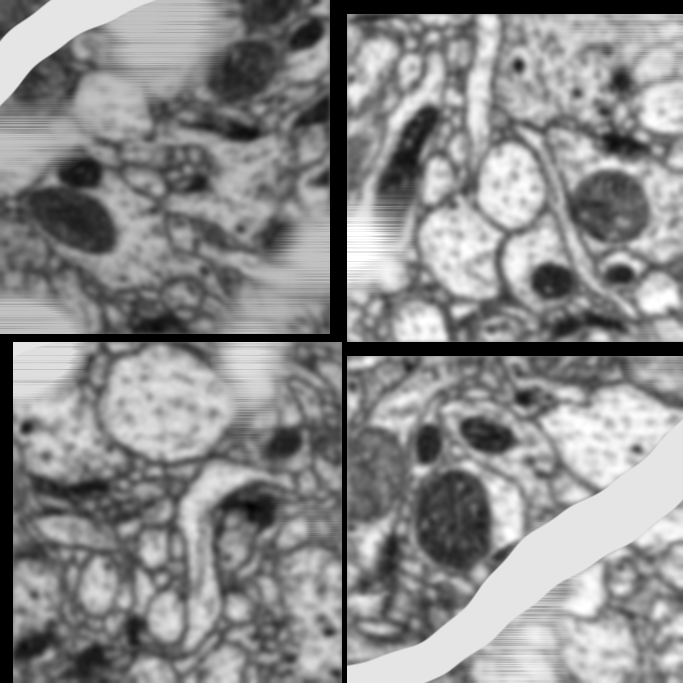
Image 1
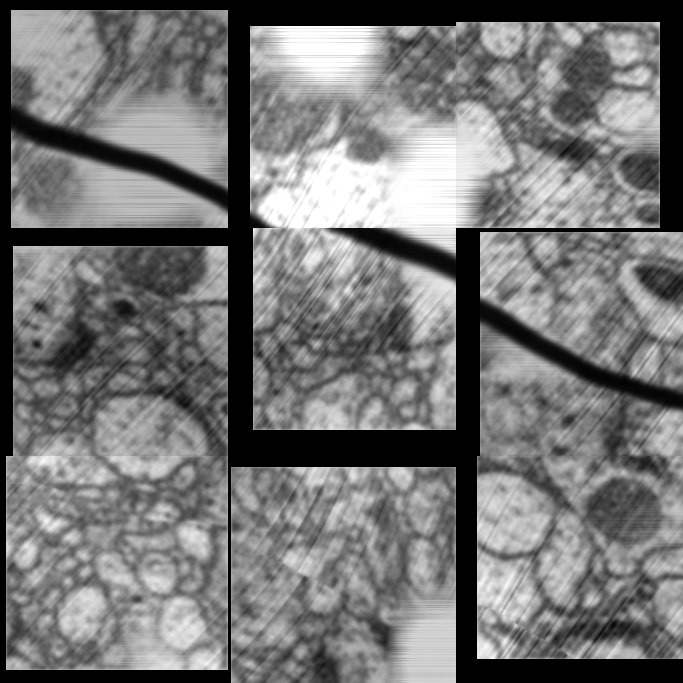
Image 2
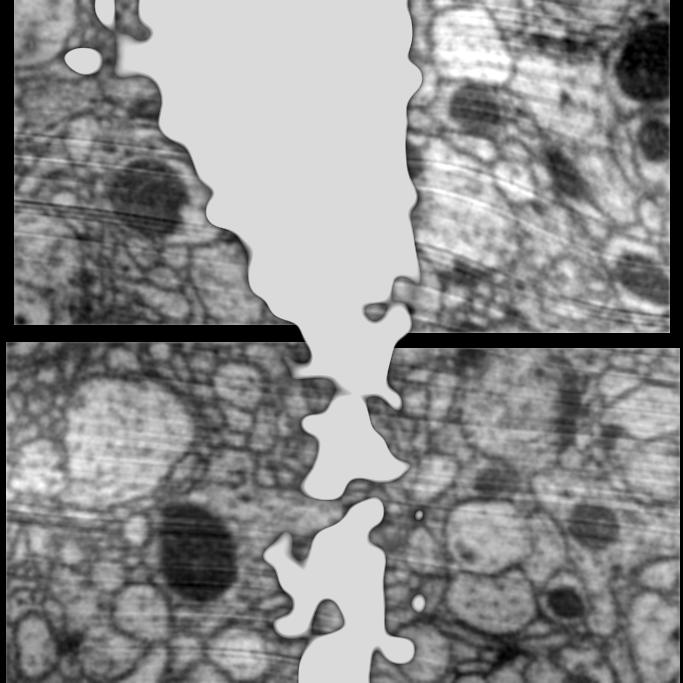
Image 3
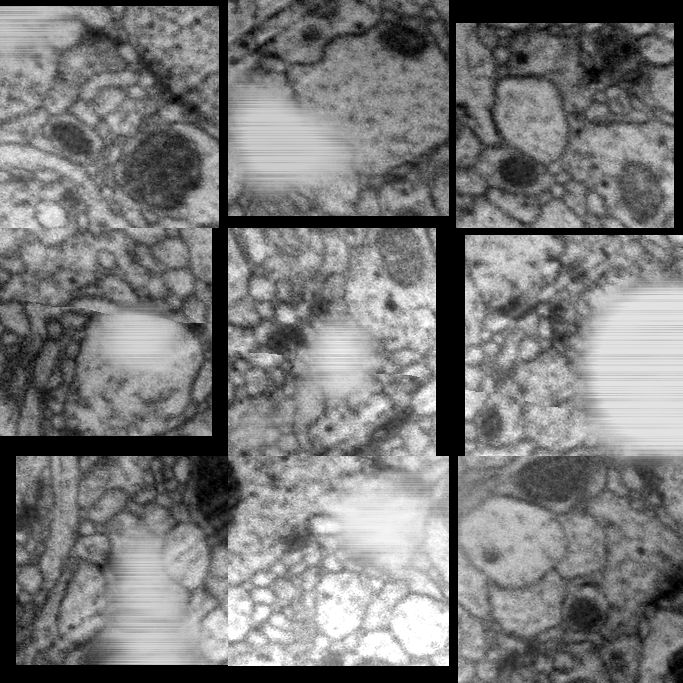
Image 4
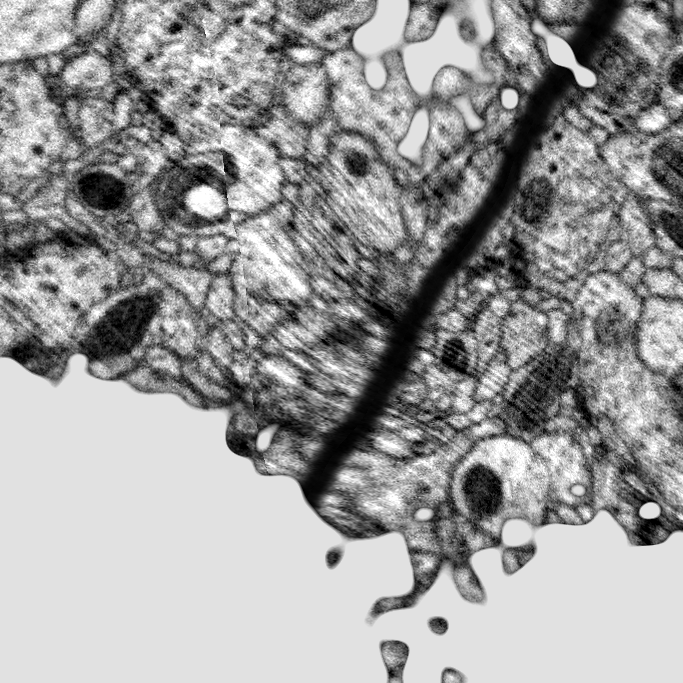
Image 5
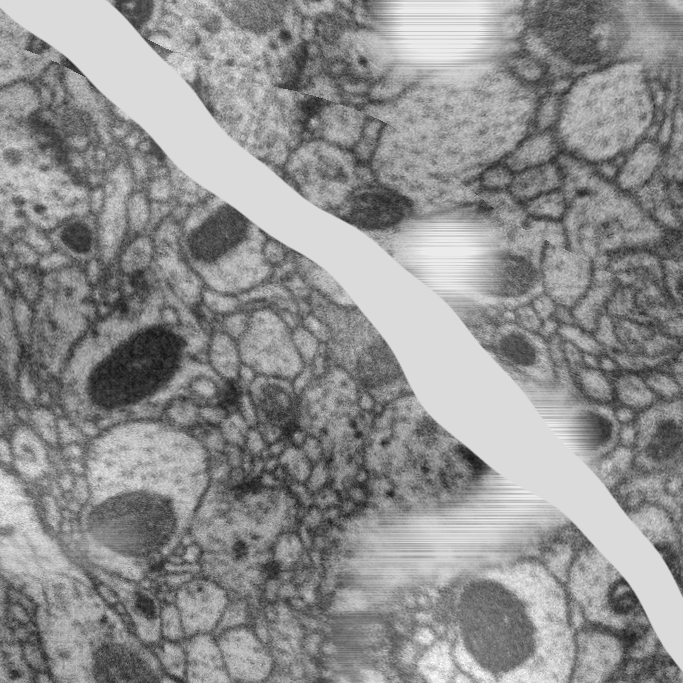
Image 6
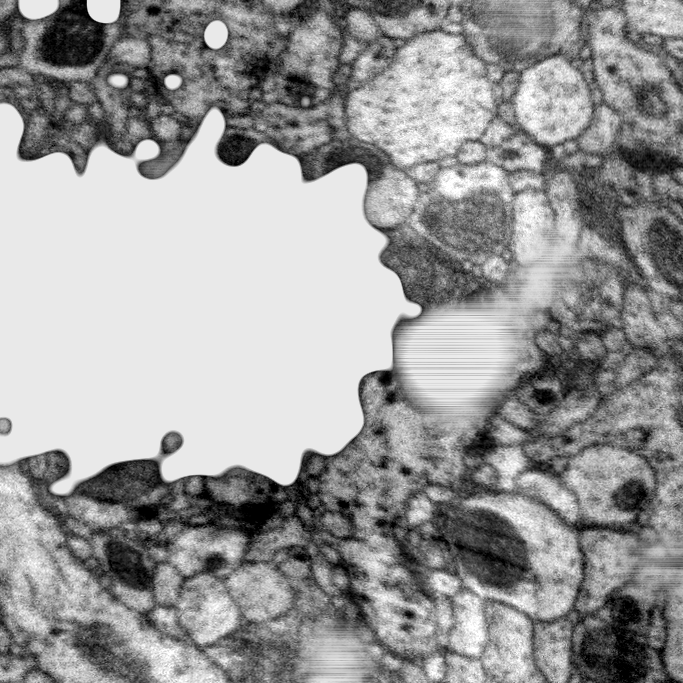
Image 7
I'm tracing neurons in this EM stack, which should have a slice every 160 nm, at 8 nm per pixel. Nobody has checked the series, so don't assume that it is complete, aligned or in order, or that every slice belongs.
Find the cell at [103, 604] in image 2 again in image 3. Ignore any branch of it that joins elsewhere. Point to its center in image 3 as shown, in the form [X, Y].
[38, 653]

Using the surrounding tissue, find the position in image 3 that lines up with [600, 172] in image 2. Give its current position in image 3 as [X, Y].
[584, 79]

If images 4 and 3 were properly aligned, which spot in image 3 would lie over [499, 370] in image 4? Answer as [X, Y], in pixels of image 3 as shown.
[468, 366]

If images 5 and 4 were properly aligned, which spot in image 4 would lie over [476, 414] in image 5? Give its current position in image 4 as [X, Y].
[492, 469]

